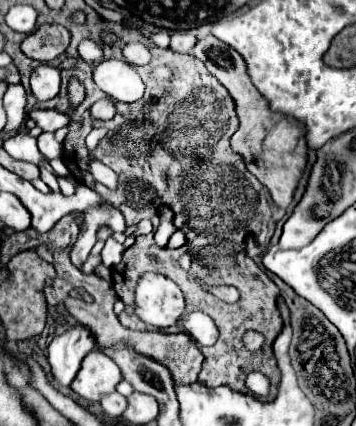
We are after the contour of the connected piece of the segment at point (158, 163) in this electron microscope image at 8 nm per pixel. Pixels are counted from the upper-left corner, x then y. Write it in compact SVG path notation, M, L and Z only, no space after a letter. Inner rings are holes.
M143 35L141 39L145 39L145 45L153 55L149 67L139 69L141 77L149 79L147 71L153 69L153 63L163 63L171 69L173 79L171 83L165 83L161 95L153 95L153 99L149 99L149 103L141 107L141 115L145 115L141 123L139 123L139 101L115 103L117 115L111 121L103 123L103 127L107 127L111 135L109 139L103 139L97 145L95 155L101 161L105 161L113 171L117 171L119 175L117 191L103 187L87 173L91 155L83 143L83 137L93 129L93 123L99 123L89 115L89 107L97 99L105 97L105 93L97 89L97 85L91 79L93 65L79 63L77 69L63 71L63 85L61 85L65 89L69 85L69 79L75 77L83 83L87 93L85 101L79 107L75 107L77 127L73 125L73 121L67 125L69 133L63 143L65 145L63 161L69 167L69 171L77 175L77 179L83 181L83 185L99 191L103 199L107 199L115 209L123 213L129 225L135 225L141 219L149 219L157 229L159 217L155 215L155 211L159 207L169 207L175 213L173 225L181 229L187 237L187 243L181 249L165 249L165 247L157 247L153 241L153 233L149 233L145 237L137 237L135 245L123 253L121 263L111 269L115 293L125 303L125 311L119 313L119 319L127 329L147 331L149 325L135 315L135 283L139 275L143 275L145 271L157 271L167 275L181 287L185 295L187 301L185 313L203 311L215 321L219 329L219 339L215 345L199 347L205 357L203 369L199 373L199 383L207 387L231 385L241 393L249 393L249 389L245 387L247 373L261 371L263 375L269 375L271 391L265 397L265 401L271 401L277 395L277 385L281 379L277 359L271 347L275 337L283 329L281 315L277 315L277 307L275 307L279 289L247 255L247 239L253 239L257 245L265 247L273 237L275 223L283 219L285 209L279 209L273 203L269 191L257 181L257 177L249 173L243 159L231 149L229 139L237 131L239 119L235 113L235 103L227 93L227 89L195 57L175 53L171 49L159 49ZM133 151L135 153L145 151L145 157L137 157L137 159L127 157ZM263 203L265 203L265 219L263 219ZM187 249L193 251L193 267L189 271L181 269L177 263L179 253ZM151 257L157 257L159 261L155 263ZM195 277L205 279L209 285L233 285L237 287L241 297L233 305L213 297L211 293L197 297L197 283L193 281ZM247 329L255 329L265 335L265 345L261 353L251 353L243 347L241 337Z

